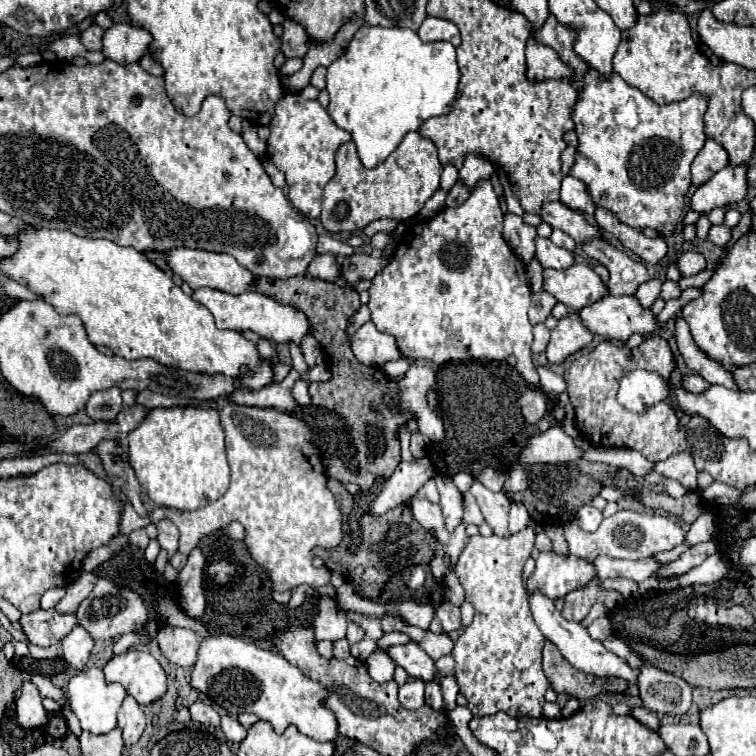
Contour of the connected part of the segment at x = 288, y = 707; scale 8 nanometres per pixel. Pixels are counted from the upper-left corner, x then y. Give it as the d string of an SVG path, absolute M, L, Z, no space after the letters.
M216 634L200 642L190 686L206 694L212 704L224 708L230 716L252 712L260 720L268 720L274 732L284 732L288 724L296 724L302 734L318 742L332 742L338 736L336 716L322 704L326 688L308 680L296 666L284 660L284 656L262 650L254 642L238 636Z

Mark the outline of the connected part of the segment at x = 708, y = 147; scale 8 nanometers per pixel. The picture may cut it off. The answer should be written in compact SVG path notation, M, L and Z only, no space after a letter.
M706 140L704 148L692 162L692 184L700 186L710 180L718 170L728 166L728 154L714 140Z

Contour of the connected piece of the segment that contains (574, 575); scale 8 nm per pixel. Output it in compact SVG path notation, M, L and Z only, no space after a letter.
M540 552L534 572L526 578L526 590L528 594L538 590L550 600L558 600L576 588L584 588L594 576L596 572L586 558Z

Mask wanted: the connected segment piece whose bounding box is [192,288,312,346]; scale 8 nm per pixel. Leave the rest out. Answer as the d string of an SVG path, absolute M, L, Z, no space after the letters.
M198 288L198 290L194 290L192 298L196 302L204 304L212 312L218 328L228 328L228 330L236 330L236 332L252 330L260 338L266 338L270 342L298 344L298 346L300 346L302 338L312 332L312 324L308 322L308 316L302 310L298 310L290 304L280 304L272 296L260 294L256 290L246 290L238 296L234 296L234 294L226 294L222 290L214 290L214 288Z

